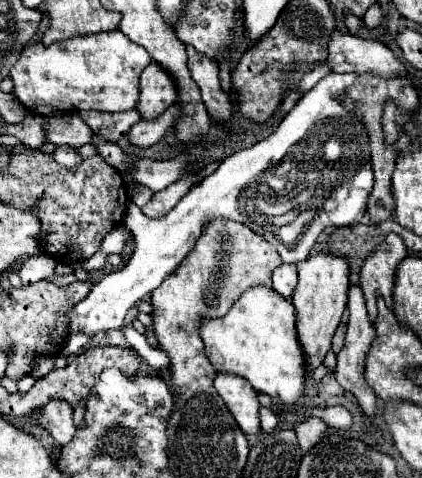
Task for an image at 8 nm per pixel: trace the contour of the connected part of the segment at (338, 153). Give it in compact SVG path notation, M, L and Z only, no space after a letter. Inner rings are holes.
M329 73L327 77L323 77L311 91L307 91L299 99L299 103L285 115L285 119L275 127L275 131L267 139L223 159L217 171L205 177L201 183L193 185L189 193L183 195L181 201L167 215L151 219L135 203L129 203L123 223L135 237L135 251L123 269L105 273L99 281L93 283L89 295L77 305L73 305L73 309L69 311L69 335L85 333L93 337L97 333L123 327L125 313L131 307L135 307L147 293L157 289L181 265L181 261L195 247L197 239L203 235L203 229L213 219L225 217L231 221L245 223L251 231L267 239L277 249L283 263L299 263L301 259L307 259L315 239L323 229L357 225L367 211L367 199L373 189L373 163L369 137L361 117L349 111L339 99L347 95L347 89L355 83L355 77L357 75L337 73ZM289 227L293 235L281 235L281 229Z

